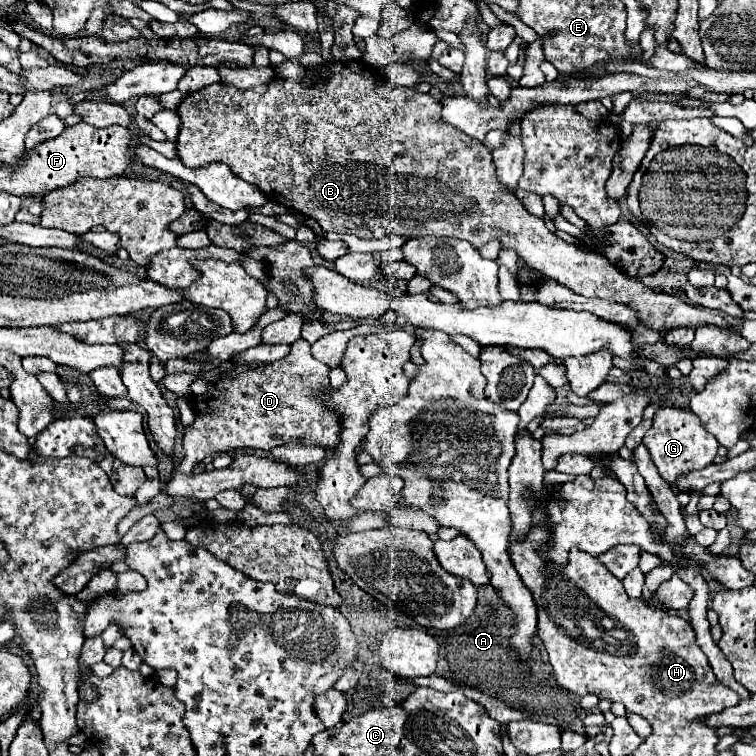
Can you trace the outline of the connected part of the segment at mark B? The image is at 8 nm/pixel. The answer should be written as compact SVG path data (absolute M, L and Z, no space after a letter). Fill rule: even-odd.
M338 61L338 63L322 65L322 71L324 71L324 77L328 79L328 85L318 87L318 89L314 89L308 81L292 81L292 79L278 79L276 77L274 81L270 81L266 85L260 85L260 87L254 87L254 89L246 89L246 91L236 89L232 85L224 85L224 83L214 83L214 85L202 89L202 93L192 93L190 97L186 97L178 105L178 115L180 115L182 123L180 123L180 135L178 135L178 141L176 141L176 149L178 149L180 161L186 167L202 167L202 165L212 163L212 161L222 161L222 163L230 165L230 169L238 177L242 177L248 183L254 183L258 189L262 189L262 193L268 199L278 201L278 203L282 203L282 205L302 213L304 217L316 219L320 223L320 227L324 229L324 233L352 233L352 235L356 235L360 239L382 239L382 237L388 237L388 235L402 235L402 237L428 237L428 235L434 235L434 237L456 237L456 239L470 241L476 249L484 247L490 241L500 241L502 249L514 249L518 253L518 257L530 269L540 271L540 273L544 273L548 277L554 277L558 283L568 285L576 293L582 293L586 297L598 297L598 299L616 301L616 303L622 303L622 305L626 305L630 309L636 309L638 311L638 319L642 321L642 325L646 329L654 329L658 333L666 333L666 331L672 331L672 329L678 329L678 327L692 327L692 329L696 329L698 325L716 325L716 327L722 327L722 329L730 329L730 323L722 315L714 313L712 309L688 305L688 303L684 303L674 293L654 291L654 289L646 287L640 279L630 277L622 267L614 265L604 255L598 255L598 253L592 253L592 251L584 251L584 249L580 249L576 245L570 245L570 243L562 241L558 235L554 235L546 227L546 223L540 217L530 215L516 197L506 197L506 193L502 193L502 189L498 189L498 181L494 181L494 161L492 161L490 149L486 145L482 145L480 141L468 137L466 133L462 133L462 131L446 125L444 121L440 121L440 117L438 117L438 109L442 109L440 101L430 97L430 95L426 95L426 93L418 93L418 85L416 87L400 87L394 81L386 79L384 75L380 75L378 69L370 67L364 61L344 61L344 63Z

